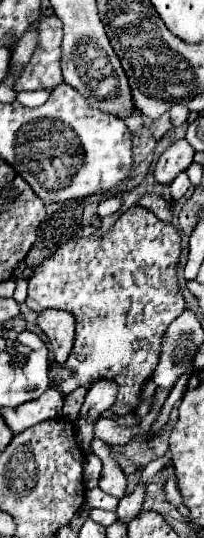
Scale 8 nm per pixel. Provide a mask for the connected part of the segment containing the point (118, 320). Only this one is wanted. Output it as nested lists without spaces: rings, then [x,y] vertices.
[[[133,205],[133,207],[129,207],[127,211],[123,211],[121,217],[115,221],[115,225],[113,225],[107,233],[103,233],[101,237],[91,235],[91,237],[71,239],[71,241],[63,243],[49,259],[45,259],[41,265],[37,265],[37,267],[33,269],[33,275],[31,275],[31,279],[29,279],[29,293],[27,293],[27,301],[25,301],[27,307],[33,309],[33,311],[37,311],[37,313],[39,313],[41,309],[47,309],[47,307],[51,307],[51,309],[61,309],[61,311],[71,313],[73,319],[75,319],[75,343],[73,343],[73,351],[71,351],[69,359],[65,361],[65,365],[55,365],[55,363],[53,363],[51,369],[49,369],[49,379],[59,387],[59,391],[61,391],[63,395],[69,395],[69,393],[75,391],[77,387],[89,389],[95,381],[109,379],[109,381],[115,381],[115,383],[119,385],[119,393],[117,393],[117,399],[115,399],[115,403],[113,403],[113,407],[111,407],[111,413],[113,413],[113,415],[121,415],[121,417],[133,413],[133,409],[135,409],[137,403],[139,403],[141,385],[151,379],[151,375],[153,375],[153,371],[155,371],[155,367],[157,367],[157,363],[159,363],[161,341],[163,341],[163,335],[165,335],[167,327],[187,309],[185,299],[183,299],[181,289],[179,289],[179,281],[177,281],[179,257],[181,257],[181,237],[179,237],[179,231],[177,231],[173,225],[165,225],[161,219],[157,219],[153,211],[149,211],[149,209],[141,207],[141,205]]]

